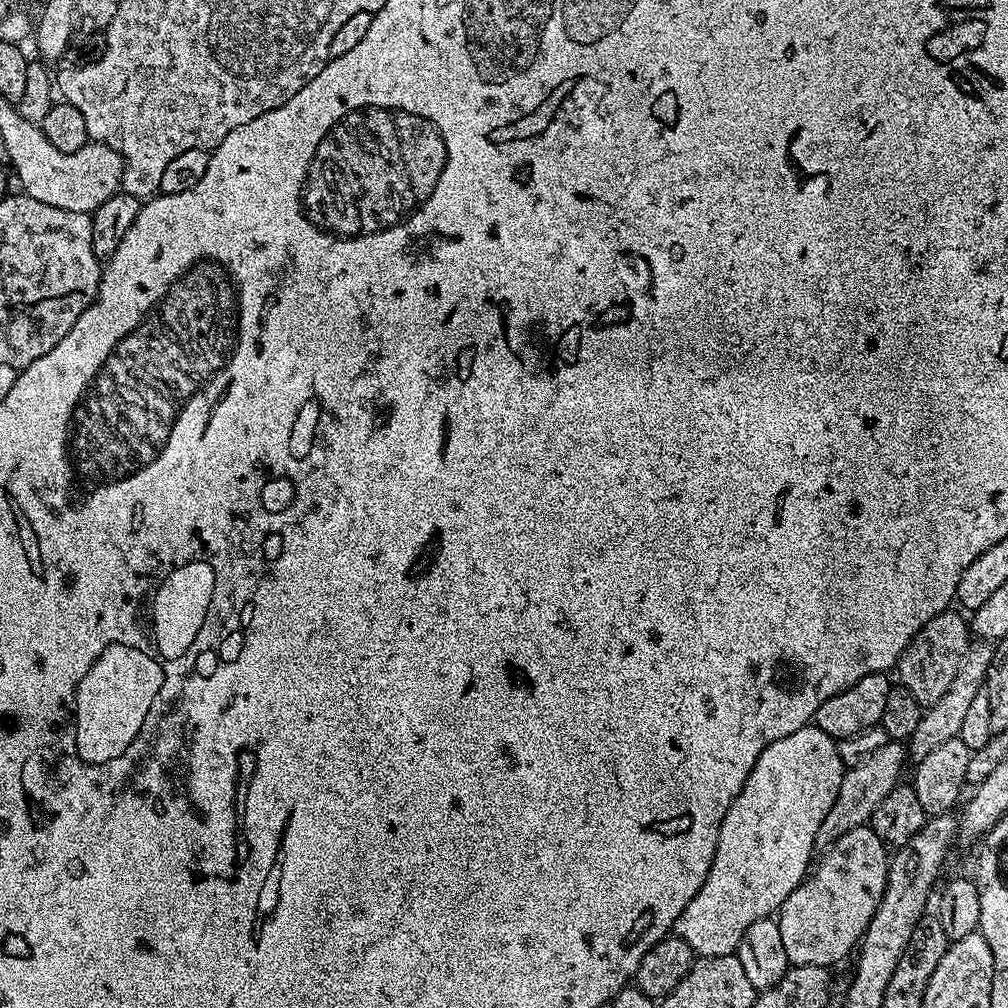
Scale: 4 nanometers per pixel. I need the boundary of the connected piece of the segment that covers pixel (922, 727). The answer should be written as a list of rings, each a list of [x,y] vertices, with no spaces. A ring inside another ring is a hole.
[[[969,643],[966,654],[954,674],[954,682],[950,682],[946,694],[942,694],[942,698],[938,698],[936,704],[927,705],[921,711],[918,730],[914,730],[911,740],[906,744],[907,755],[911,759],[913,756],[913,761],[919,762],[922,758],[926,758],[926,754],[930,754],[930,750],[942,746],[942,742],[950,742],[959,737],[962,721],[964,721],[970,701],[974,699],[974,694],[978,694],[985,687],[993,651],[991,643]]]

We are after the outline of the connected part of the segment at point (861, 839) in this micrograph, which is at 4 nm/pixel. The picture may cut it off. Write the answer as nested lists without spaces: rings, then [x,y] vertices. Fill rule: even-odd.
[[[871,826],[842,834],[821,856],[824,857],[820,865],[818,860],[778,913],[782,942],[793,965],[828,968],[843,956],[851,957],[864,939],[864,931],[870,926],[886,890],[890,852]]]

